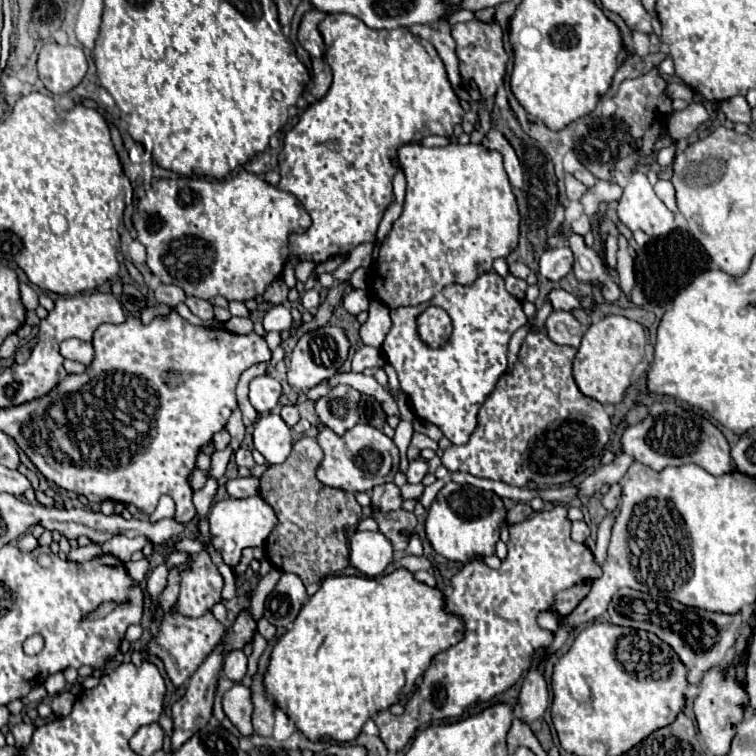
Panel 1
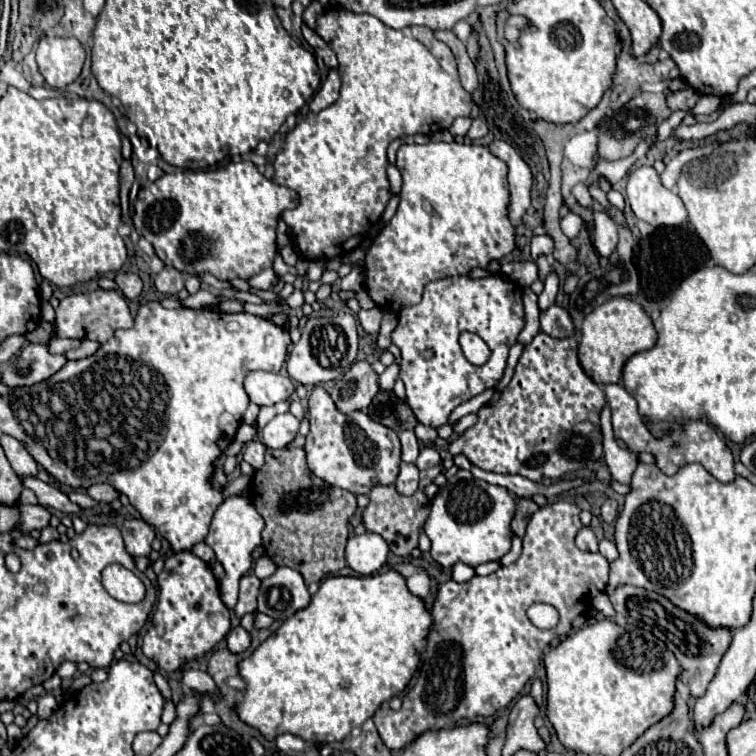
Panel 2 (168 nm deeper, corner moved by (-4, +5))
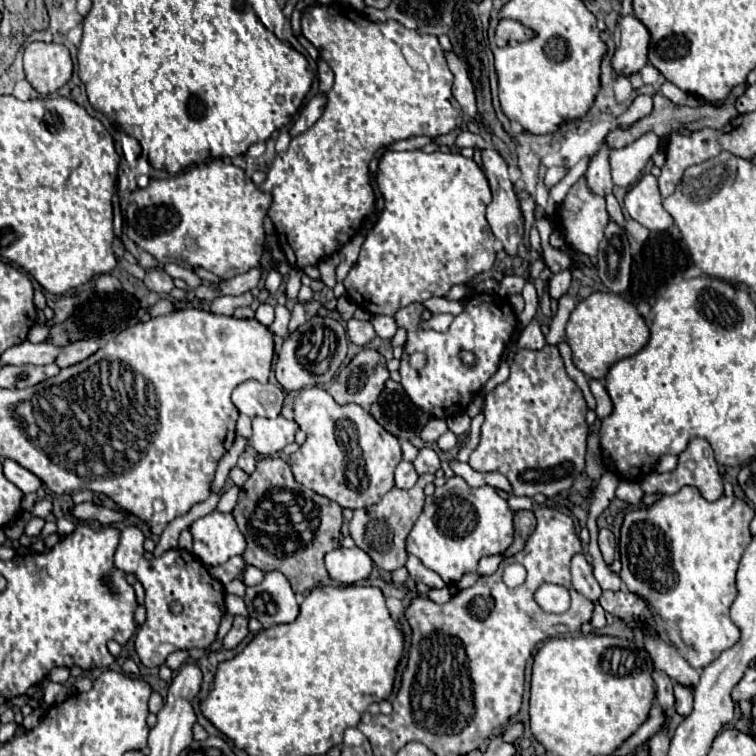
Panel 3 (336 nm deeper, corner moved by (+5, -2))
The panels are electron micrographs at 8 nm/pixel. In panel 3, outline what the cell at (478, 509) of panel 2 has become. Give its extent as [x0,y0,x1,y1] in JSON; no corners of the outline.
[407,476,513,584]

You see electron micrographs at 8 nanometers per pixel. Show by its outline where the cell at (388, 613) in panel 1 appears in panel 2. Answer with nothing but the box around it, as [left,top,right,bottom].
[236,571,432,743]

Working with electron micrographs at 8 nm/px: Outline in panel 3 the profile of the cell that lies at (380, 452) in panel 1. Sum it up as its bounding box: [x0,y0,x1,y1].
[289,386,401,508]

